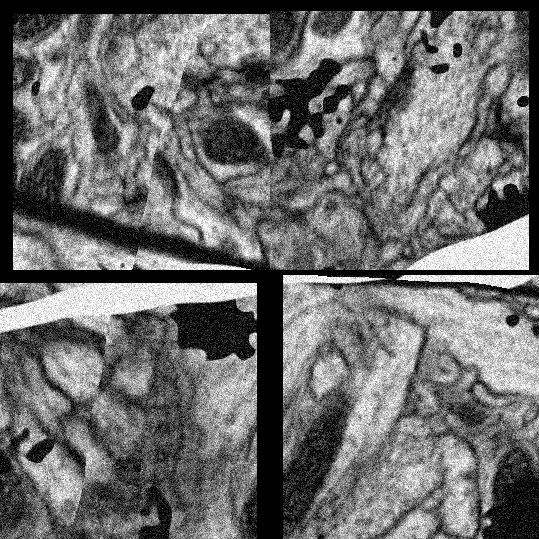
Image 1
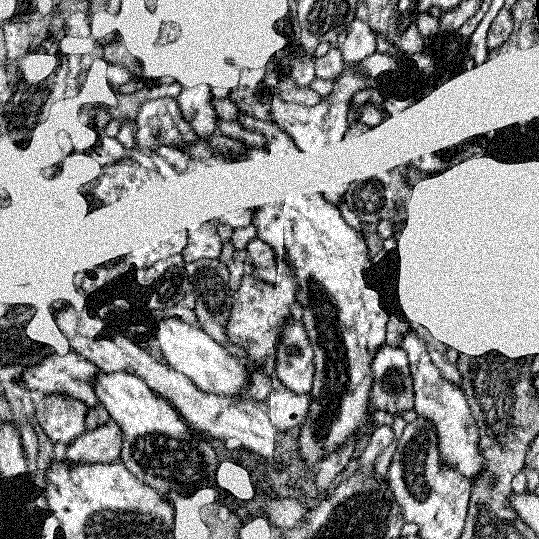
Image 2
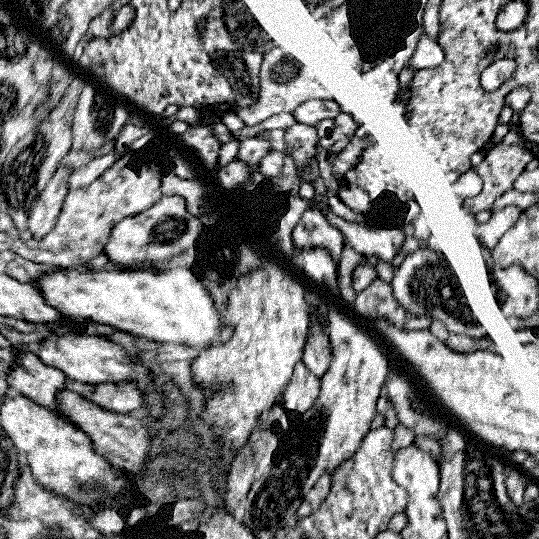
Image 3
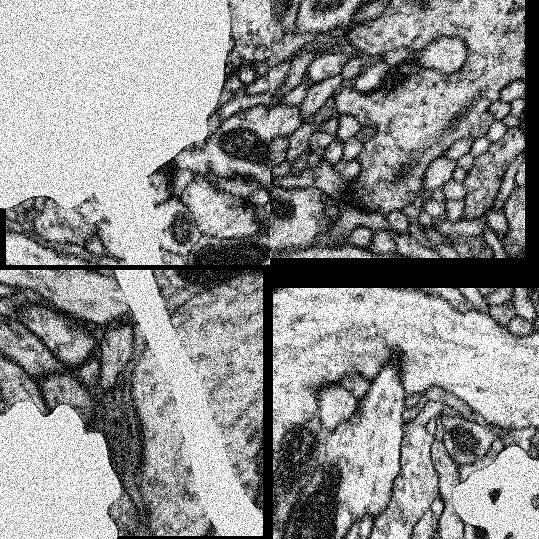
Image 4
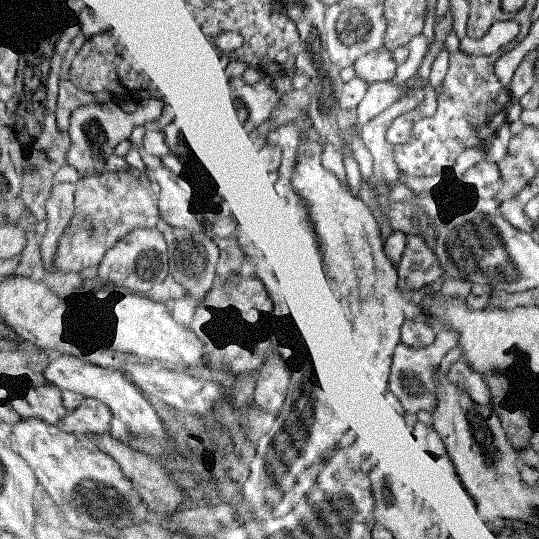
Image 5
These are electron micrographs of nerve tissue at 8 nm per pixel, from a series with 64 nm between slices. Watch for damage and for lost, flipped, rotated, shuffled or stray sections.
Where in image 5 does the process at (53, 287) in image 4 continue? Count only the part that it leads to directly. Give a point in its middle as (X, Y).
(137, 327)

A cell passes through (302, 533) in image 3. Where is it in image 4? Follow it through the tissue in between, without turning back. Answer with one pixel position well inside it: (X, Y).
(416, 487)

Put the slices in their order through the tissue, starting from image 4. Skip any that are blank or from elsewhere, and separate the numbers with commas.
4, 1, 3, 5, 2

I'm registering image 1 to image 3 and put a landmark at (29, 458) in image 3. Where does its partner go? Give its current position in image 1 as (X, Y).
(46, 500)

